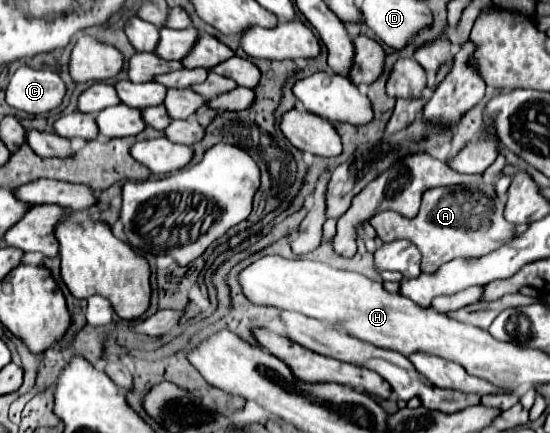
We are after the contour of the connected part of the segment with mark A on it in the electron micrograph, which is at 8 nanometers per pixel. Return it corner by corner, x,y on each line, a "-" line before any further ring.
434,187
424,191
422,205
416,217
408,219
396,211
380,211
370,219
378,237
388,243
396,239
408,239
422,251
422,271
432,273
438,265
456,257
480,257
498,249
502,241
512,237
514,225
502,217
504,201
496,197
494,189
472,187

